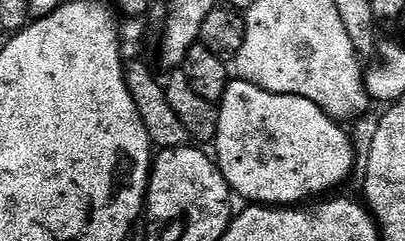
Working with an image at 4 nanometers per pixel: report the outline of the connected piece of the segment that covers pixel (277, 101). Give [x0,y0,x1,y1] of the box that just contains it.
[213,78,355,205]

